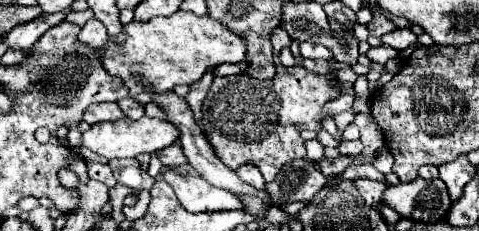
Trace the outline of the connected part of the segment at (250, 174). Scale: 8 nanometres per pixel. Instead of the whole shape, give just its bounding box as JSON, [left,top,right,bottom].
[237,164,265,188]

